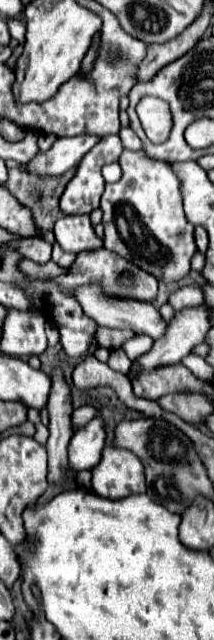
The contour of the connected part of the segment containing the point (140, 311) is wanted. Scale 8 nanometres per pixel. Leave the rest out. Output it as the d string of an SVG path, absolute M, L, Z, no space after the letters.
M84 285L84 287L78 287L76 291L72 291L74 299L82 305L84 313L96 321L98 325L104 325L104 327L114 327L114 329L130 329L134 331L136 335L144 333L152 339L160 339L166 331L166 325L158 313L158 309L152 305L152 303L144 303L144 301L130 301L130 299L120 299L120 297L110 297L110 293L106 293L102 289L102 285Z

